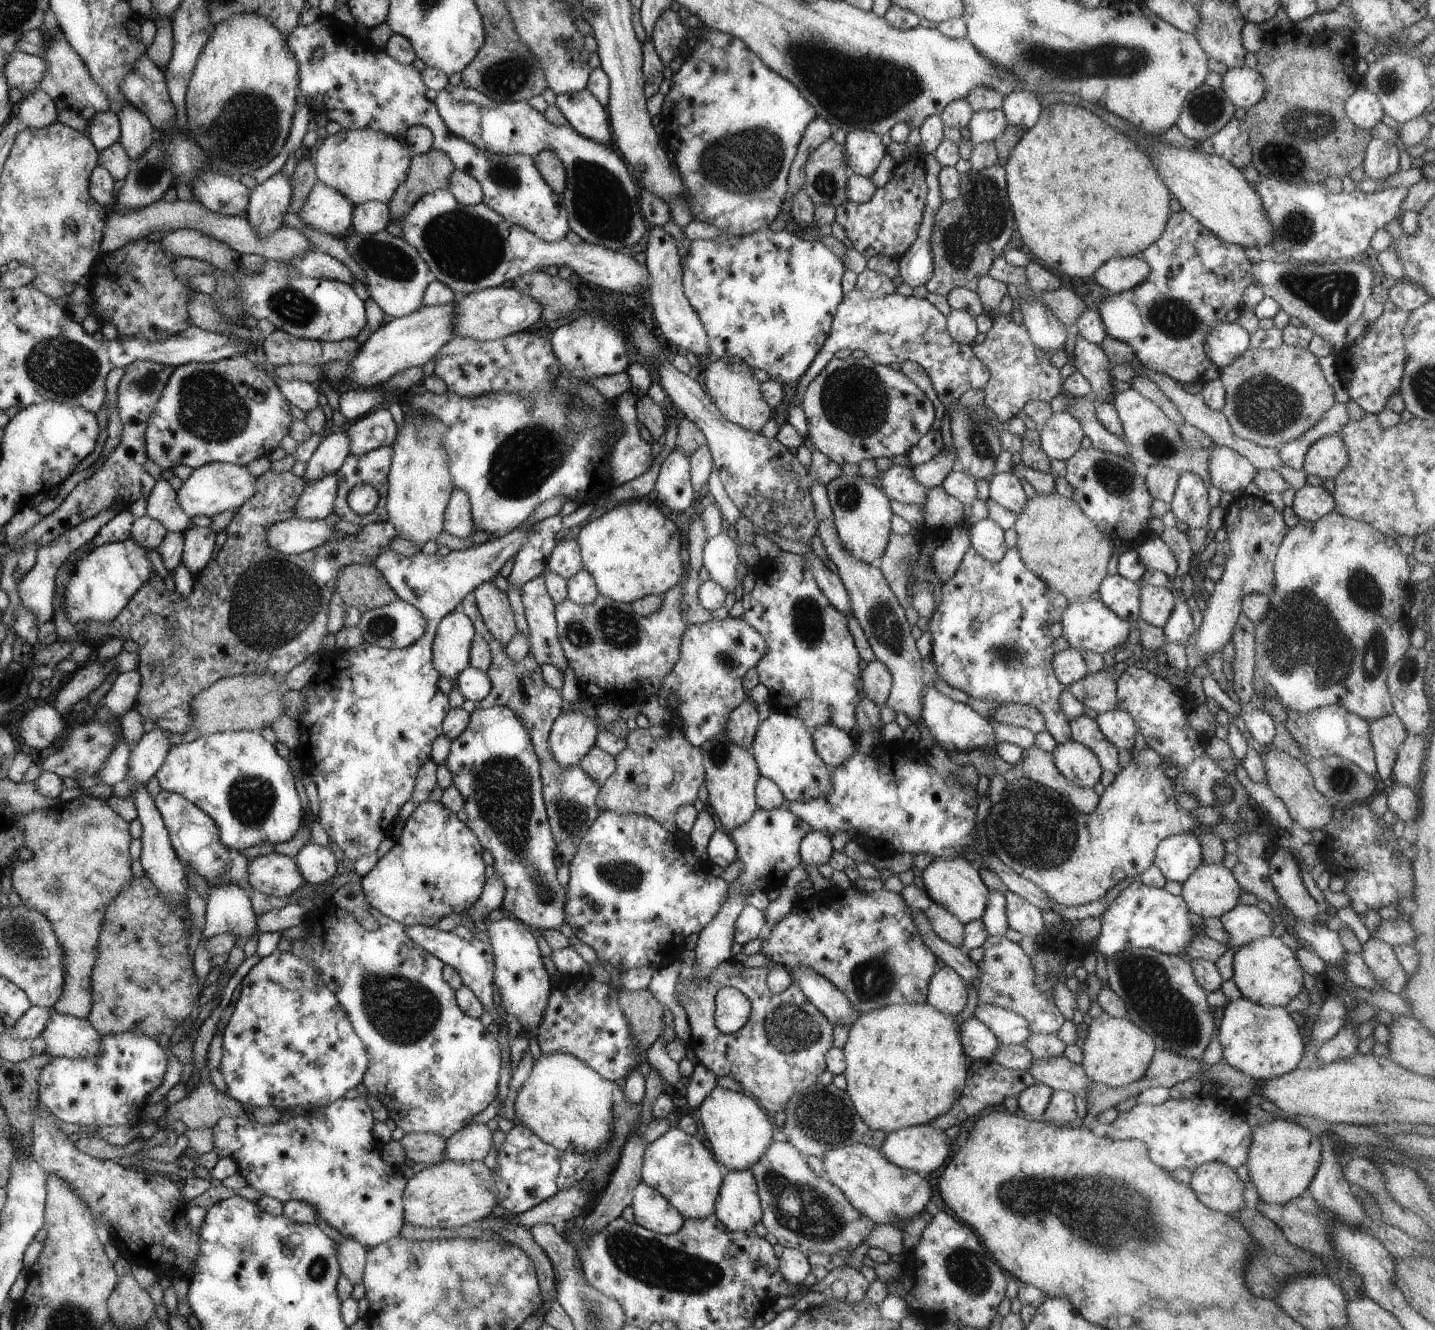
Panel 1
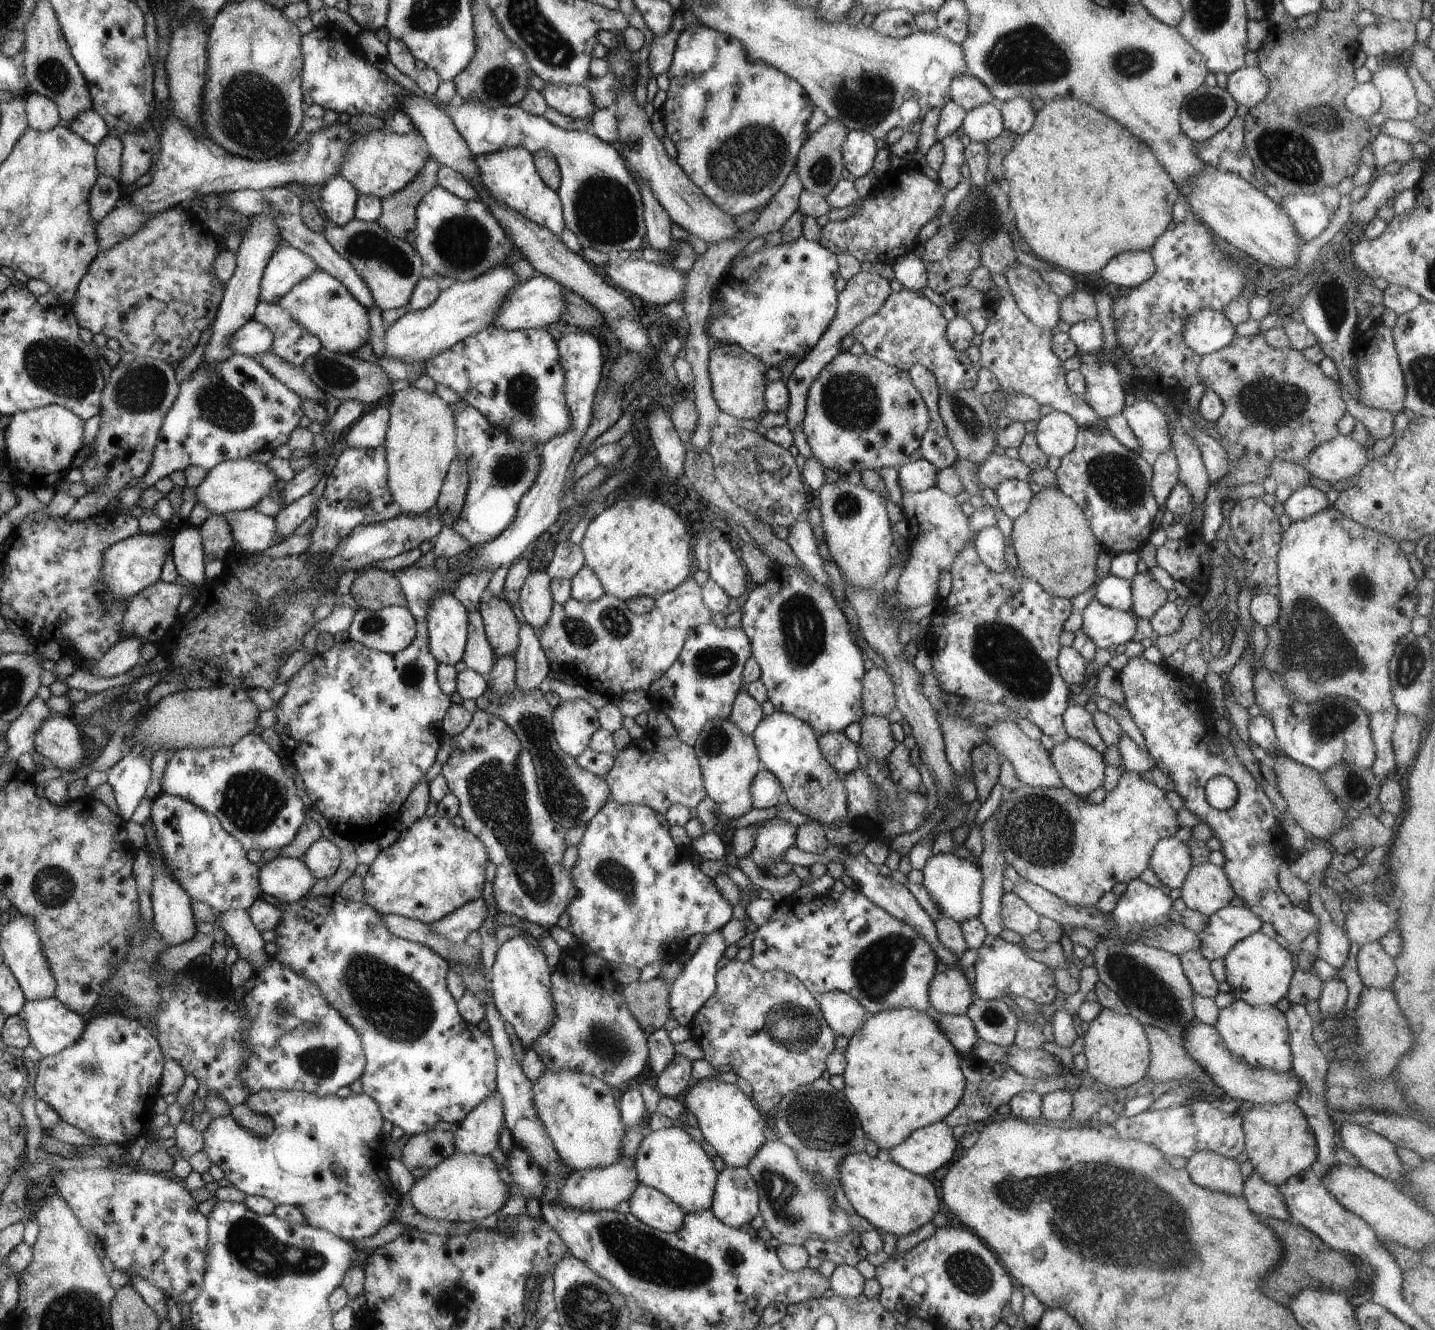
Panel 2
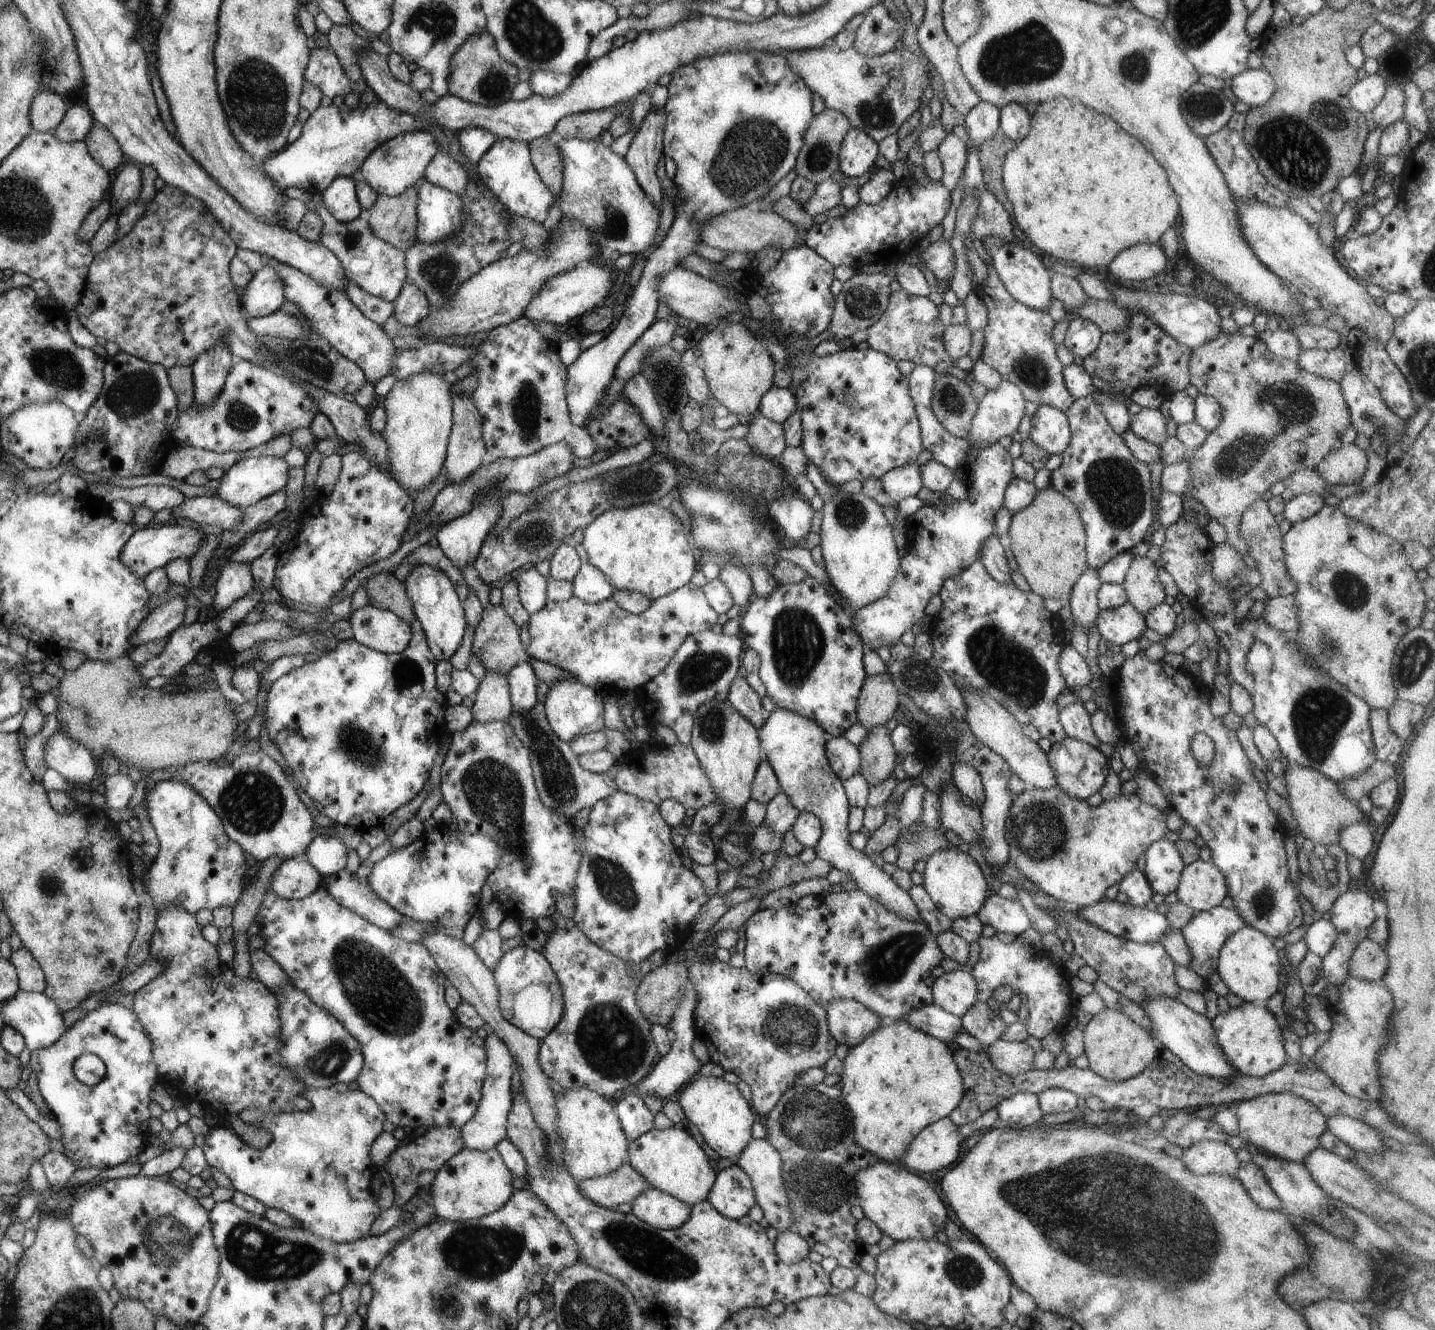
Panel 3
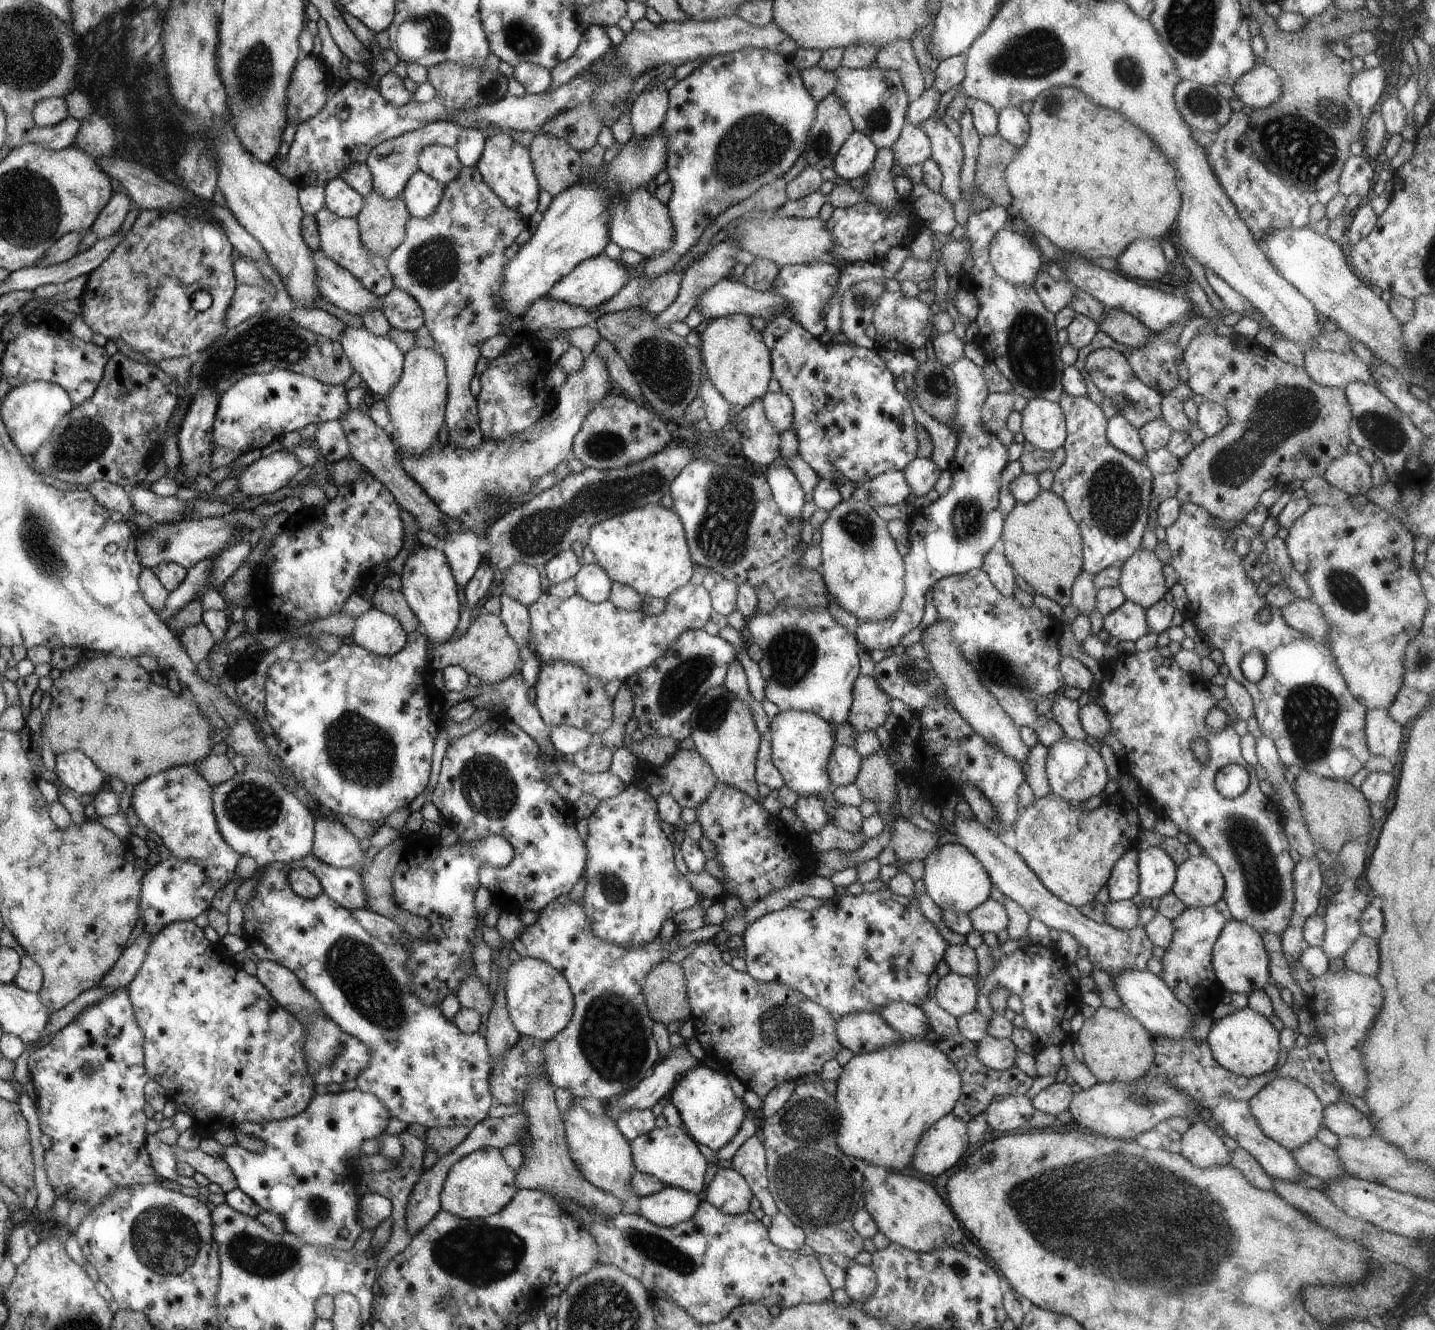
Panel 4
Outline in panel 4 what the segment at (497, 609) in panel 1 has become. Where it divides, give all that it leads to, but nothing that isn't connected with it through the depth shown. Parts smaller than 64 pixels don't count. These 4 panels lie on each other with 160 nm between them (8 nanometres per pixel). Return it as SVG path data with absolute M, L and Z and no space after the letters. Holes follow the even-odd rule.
M484 612L473 620L473 624L468 631L458 639L453 639L444 644L434 644L431 642L431 660L432 667L436 671L443 670L451 665L457 665L464 668L470 675L476 676L482 681L483 687L490 687L492 684L499 684L506 678L517 673L516 664L520 658L519 644L512 639L507 631L506 624L499 615Z

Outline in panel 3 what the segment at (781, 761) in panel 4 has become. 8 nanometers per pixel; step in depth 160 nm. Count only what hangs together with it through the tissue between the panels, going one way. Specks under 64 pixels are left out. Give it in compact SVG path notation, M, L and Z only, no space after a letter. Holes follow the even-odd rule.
M777 709L768 714L766 722L759 728L759 739L761 748L764 752L764 758L772 765L776 776L778 777L783 793L788 796L790 802L800 811L811 812L815 814L822 823L822 834L820 840L816 843L815 851L817 858L828 861L834 868L843 870L851 876L851 880L856 882L858 888L868 894L870 898L876 899L888 910L898 913L902 918L913 921L923 921L914 901L910 898L908 891L897 885L897 882L882 871L882 867L874 864L874 861L867 857L862 851L856 850L850 846L849 836L851 830L848 828L848 819L850 805L842 786L843 781L832 770L829 760L826 758L826 743L830 736L825 730L811 718L806 718L797 712L786 709Z

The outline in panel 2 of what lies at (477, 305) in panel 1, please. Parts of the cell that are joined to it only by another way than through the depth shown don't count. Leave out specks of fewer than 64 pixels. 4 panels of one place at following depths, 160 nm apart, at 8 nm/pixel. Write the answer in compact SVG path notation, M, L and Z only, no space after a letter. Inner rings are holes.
M540 273L518 285L504 299L492 325L506 330L544 329L560 326L560 320L567 312L567 292L556 279Z

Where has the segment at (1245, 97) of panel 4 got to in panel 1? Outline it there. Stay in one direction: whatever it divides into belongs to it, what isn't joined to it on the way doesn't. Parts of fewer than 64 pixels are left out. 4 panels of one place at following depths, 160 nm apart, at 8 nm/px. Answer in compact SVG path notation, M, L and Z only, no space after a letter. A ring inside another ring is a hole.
M1250 67L1228 69L1223 76L1221 89L1236 108L1249 109L1264 98L1264 77Z

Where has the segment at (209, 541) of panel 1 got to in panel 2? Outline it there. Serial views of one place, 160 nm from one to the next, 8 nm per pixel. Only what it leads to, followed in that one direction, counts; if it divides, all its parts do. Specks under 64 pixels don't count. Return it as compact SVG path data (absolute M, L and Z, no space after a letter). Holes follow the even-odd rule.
M185 525L174 537L174 548L170 558L174 561L176 572L191 585L200 587L206 582L204 539L199 527Z

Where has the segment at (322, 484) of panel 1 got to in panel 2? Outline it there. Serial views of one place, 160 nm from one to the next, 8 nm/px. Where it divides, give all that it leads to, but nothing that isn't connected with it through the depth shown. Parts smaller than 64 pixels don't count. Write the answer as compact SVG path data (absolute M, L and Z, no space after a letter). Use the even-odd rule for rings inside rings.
M313 492L306 493L292 504L284 506L280 512L273 518L276 525L277 536L285 539L293 534L308 516L314 514L314 496Z

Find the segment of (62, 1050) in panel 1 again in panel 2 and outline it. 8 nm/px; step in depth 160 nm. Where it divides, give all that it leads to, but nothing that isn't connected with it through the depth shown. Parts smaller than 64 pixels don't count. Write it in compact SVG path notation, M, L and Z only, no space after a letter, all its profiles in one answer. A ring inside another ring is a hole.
M55 996L42 1000L27 1001L27 1004L20 1009L17 1015L26 1024L31 1037L31 1045L43 1057L58 1054L67 1046L72 1046L82 1036L87 1023L79 1014L66 1008Z

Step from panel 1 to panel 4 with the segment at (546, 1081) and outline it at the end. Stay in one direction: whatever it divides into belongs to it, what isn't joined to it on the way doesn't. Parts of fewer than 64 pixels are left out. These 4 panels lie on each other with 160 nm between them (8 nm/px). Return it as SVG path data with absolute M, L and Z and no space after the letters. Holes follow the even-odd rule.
M574 1097L572 1106L563 1113L571 1158L587 1182L599 1190L614 1194L620 1202L624 1202L625 1211L636 1212L640 1197L636 1196L631 1186L632 1176L636 1173L634 1156L630 1156L631 1144L619 1130L616 1120L606 1114L608 1112L602 1100Z

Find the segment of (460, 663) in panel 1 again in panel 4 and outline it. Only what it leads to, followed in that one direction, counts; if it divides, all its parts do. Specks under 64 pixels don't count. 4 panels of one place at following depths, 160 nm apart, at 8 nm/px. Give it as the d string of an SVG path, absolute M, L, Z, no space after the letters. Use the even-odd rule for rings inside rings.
M417 544L414 552L402 568L402 592L406 596L408 607L415 612L416 619L420 620L421 632L427 636L429 642L444 644L452 641L459 632L460 600L455 578L450 574L450 564L440 548L429 548Z

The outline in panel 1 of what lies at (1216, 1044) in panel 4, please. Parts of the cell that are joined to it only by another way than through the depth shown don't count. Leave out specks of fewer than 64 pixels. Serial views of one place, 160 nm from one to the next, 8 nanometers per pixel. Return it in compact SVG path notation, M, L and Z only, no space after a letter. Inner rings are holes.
M1244 997L1224 1007L1218 1040L1223 1048L1222 1060L1257 1081L1291 1073L1299 1068L1304 1055L1302 1028L1285 1007L1265 1007Z

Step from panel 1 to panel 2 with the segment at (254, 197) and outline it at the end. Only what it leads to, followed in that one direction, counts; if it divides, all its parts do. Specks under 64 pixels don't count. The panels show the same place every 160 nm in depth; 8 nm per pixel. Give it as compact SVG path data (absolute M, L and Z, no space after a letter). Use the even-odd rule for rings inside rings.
M256 215L247 229L245 239L241 242L239 251L235 254L237 267L230 280L224 284L226 292L223 294L223 302L218 306L218 316L214 324L210 326L211 333L202 344L203 362L221 363L227 361L235 352L230 349L231 336L243 327L255 315L255 308L259 303L259 288L261 278L272 256L272 253L280 246L282 240L280 229L274 219L266 215Z

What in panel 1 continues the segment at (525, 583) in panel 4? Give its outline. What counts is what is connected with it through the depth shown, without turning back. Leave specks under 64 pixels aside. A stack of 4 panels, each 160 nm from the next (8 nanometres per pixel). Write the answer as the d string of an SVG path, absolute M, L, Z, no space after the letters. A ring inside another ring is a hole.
M545 574L537 576L532 580L529 580L521 586L521 601L525 610L525 617L527 620L529 630L529 642L531 644L531 657L535 658L538 664L543 665L552 664L556 666L563 674L563 697L566 702L576 703L580 698L580 690L578 689L578 683L574 671L568 664L568 659L561 642L559 641L559 627L558 618L556 618L556 603L552 600L552 597L548 594L547 586L545 585Z

